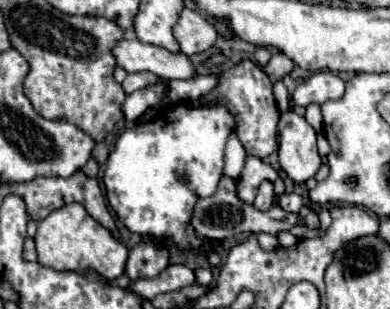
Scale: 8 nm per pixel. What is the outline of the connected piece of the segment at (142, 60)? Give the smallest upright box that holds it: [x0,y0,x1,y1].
[112,38,194,80]

